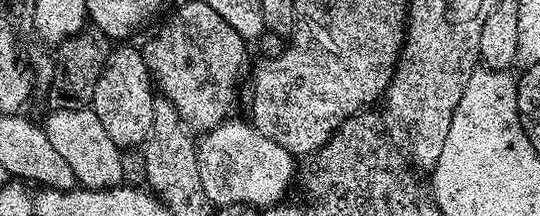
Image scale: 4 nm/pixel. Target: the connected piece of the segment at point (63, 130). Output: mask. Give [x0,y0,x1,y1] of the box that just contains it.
[42,106,124,188]

